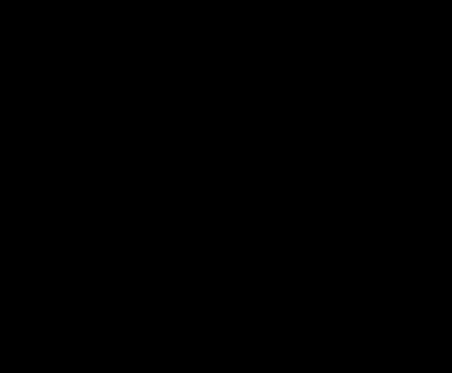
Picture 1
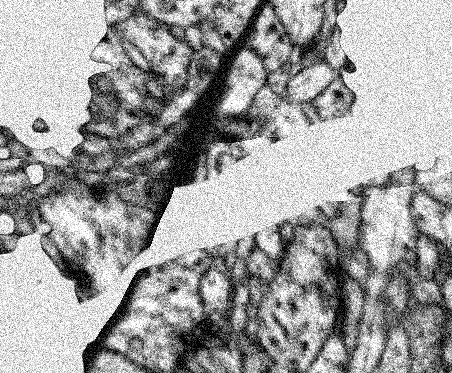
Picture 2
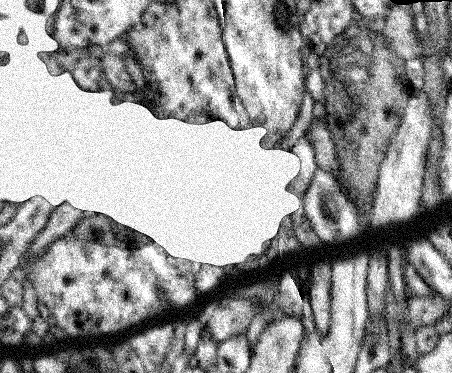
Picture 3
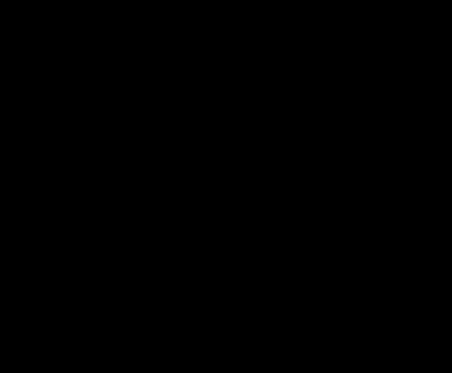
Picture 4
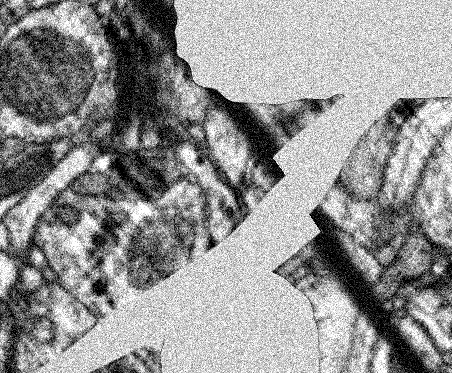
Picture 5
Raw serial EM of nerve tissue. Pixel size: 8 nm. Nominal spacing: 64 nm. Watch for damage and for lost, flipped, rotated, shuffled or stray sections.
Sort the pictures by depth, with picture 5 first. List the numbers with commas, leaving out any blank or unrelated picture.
5, 3, 2

